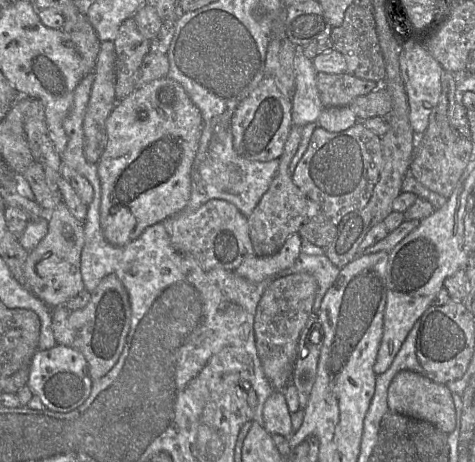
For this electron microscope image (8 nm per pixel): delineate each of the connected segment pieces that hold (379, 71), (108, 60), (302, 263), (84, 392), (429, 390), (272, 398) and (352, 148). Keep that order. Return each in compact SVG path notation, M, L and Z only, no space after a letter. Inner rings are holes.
M352 3L345 11L342 25L332 28L330 38L333 43L333 49L344 56L348 74L383 83L386 74L385 64L379 45L372 8L365 8Z
M113 41L100 43L95 69L94 83L92 85L90 100L83 123L84 132L84 155L88 162L98 164L106 146L106 120L117 103L115 95L115 63L116 52Z
M301 251L292 266L282 271L279 276L306 272L316 279L318 288L312 311L317 315L325 293L336 281L340 270L341 268L334 265L325 254L310 255Z
M57 344L47 350L38 349L30 361L28 386L39 396L45 407L54 412L66 413L79 407L88 398L93 380L88 363L78 350Z
M411 370L399 371L389 385L387 401L391 411L430 422L445 433L452 432L456 427L456 409L452 392L446 384L434 382L426 375Z
M274 390L267 398L264 409L264 428L273 435L285 436L287 441L292 436L291 414L283 391Z
M357 121L352 127L339 132L317 126L291 175L289 166L302 136L302 128L292 125L284 152L279 158L277 173L248 216L255 255L275 254L287 238L297 232L302 239L326 248L334 239L343 216L367 205L383 168L383 151L381 137L367 129L362 122Z

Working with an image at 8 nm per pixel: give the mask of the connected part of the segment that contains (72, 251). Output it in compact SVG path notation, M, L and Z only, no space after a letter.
M61 202L52 211L46 213L48 220L48 232L45 237L31 250L24 264L24 273L27 281L27 289L41 299L51 308L65 305L72 297L83 289L86 289L81 274L81 253L84 246L84 224L77 220L66 204Z

